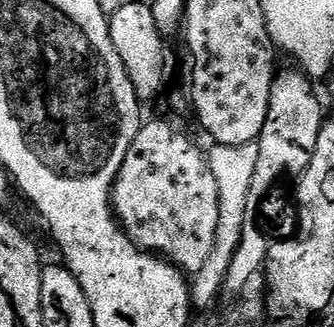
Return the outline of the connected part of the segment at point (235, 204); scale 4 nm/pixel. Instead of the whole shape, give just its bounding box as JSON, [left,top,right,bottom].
[190,141,258,310]

